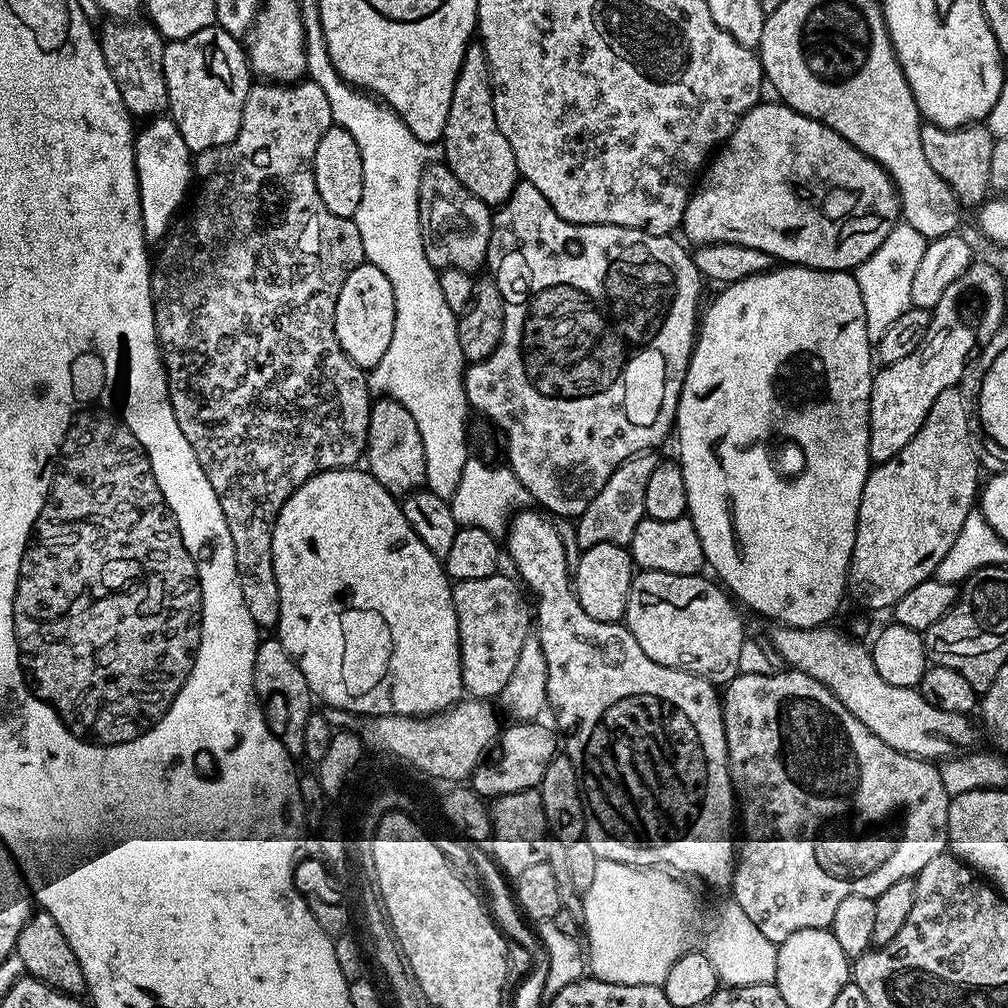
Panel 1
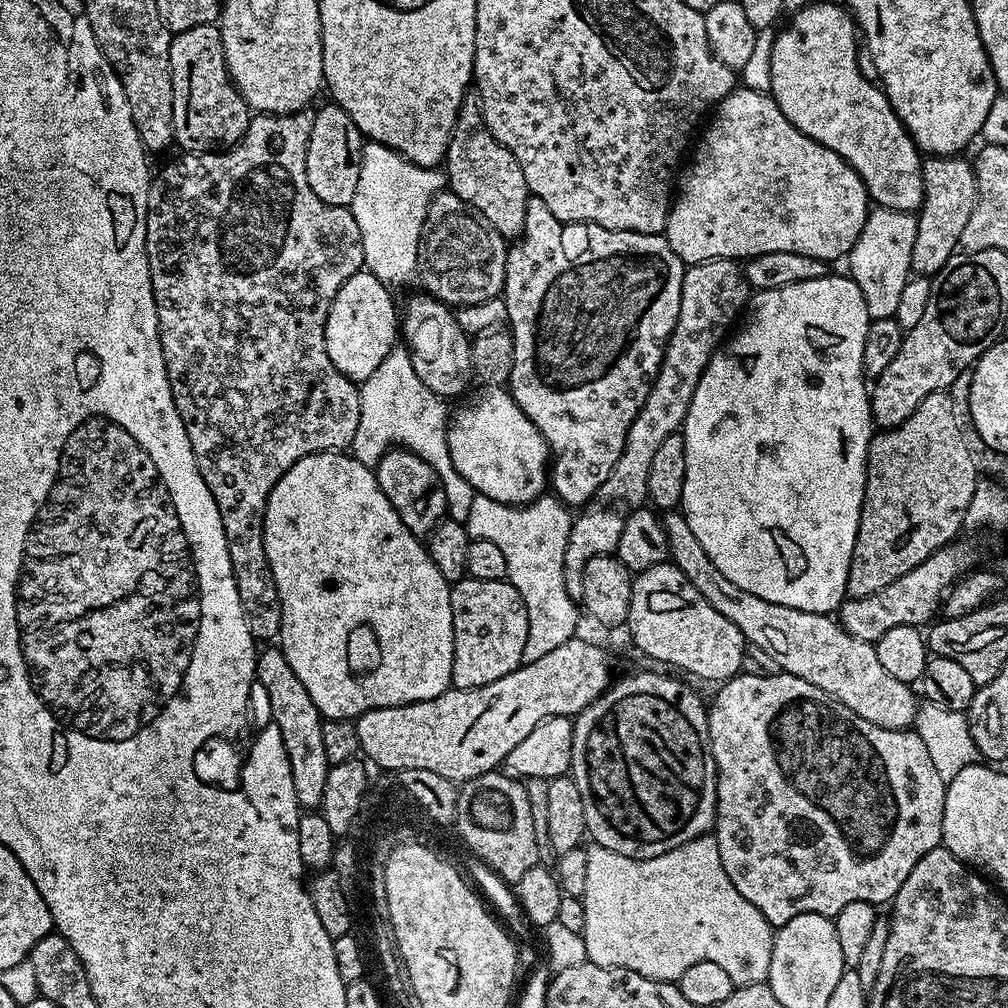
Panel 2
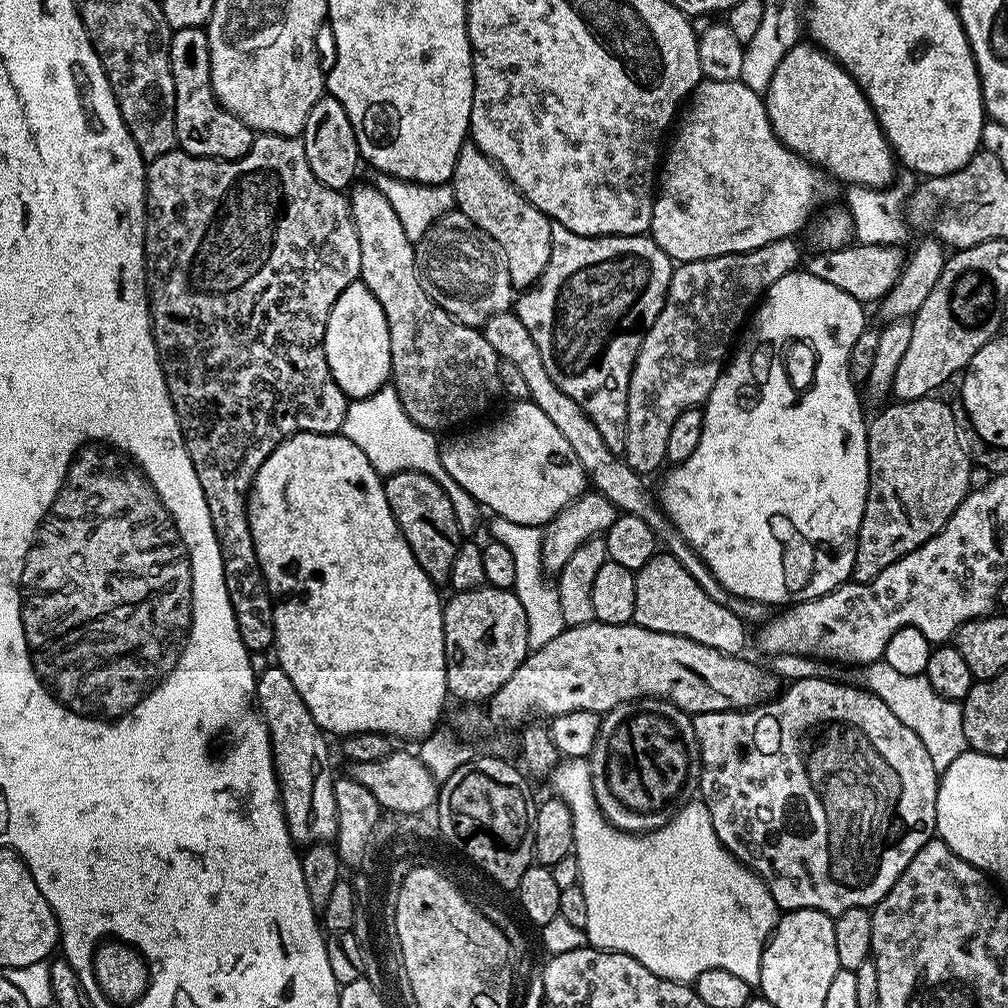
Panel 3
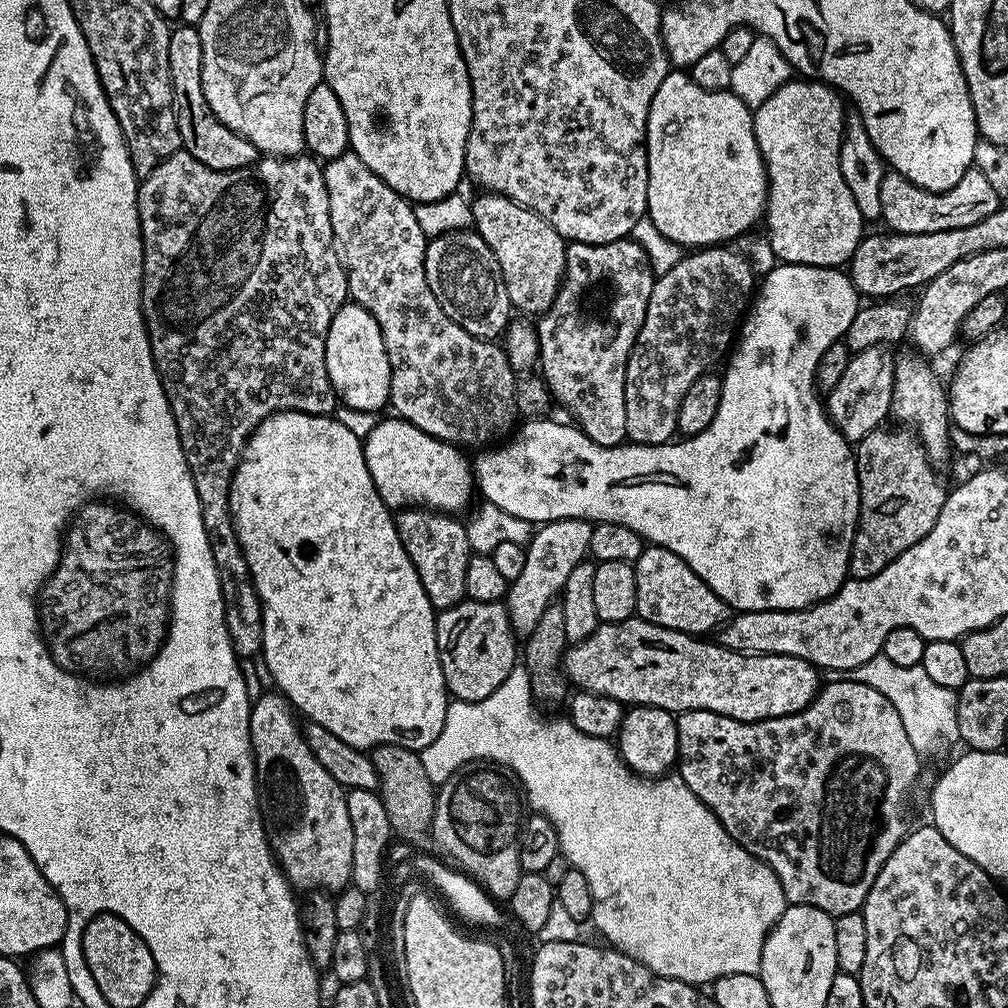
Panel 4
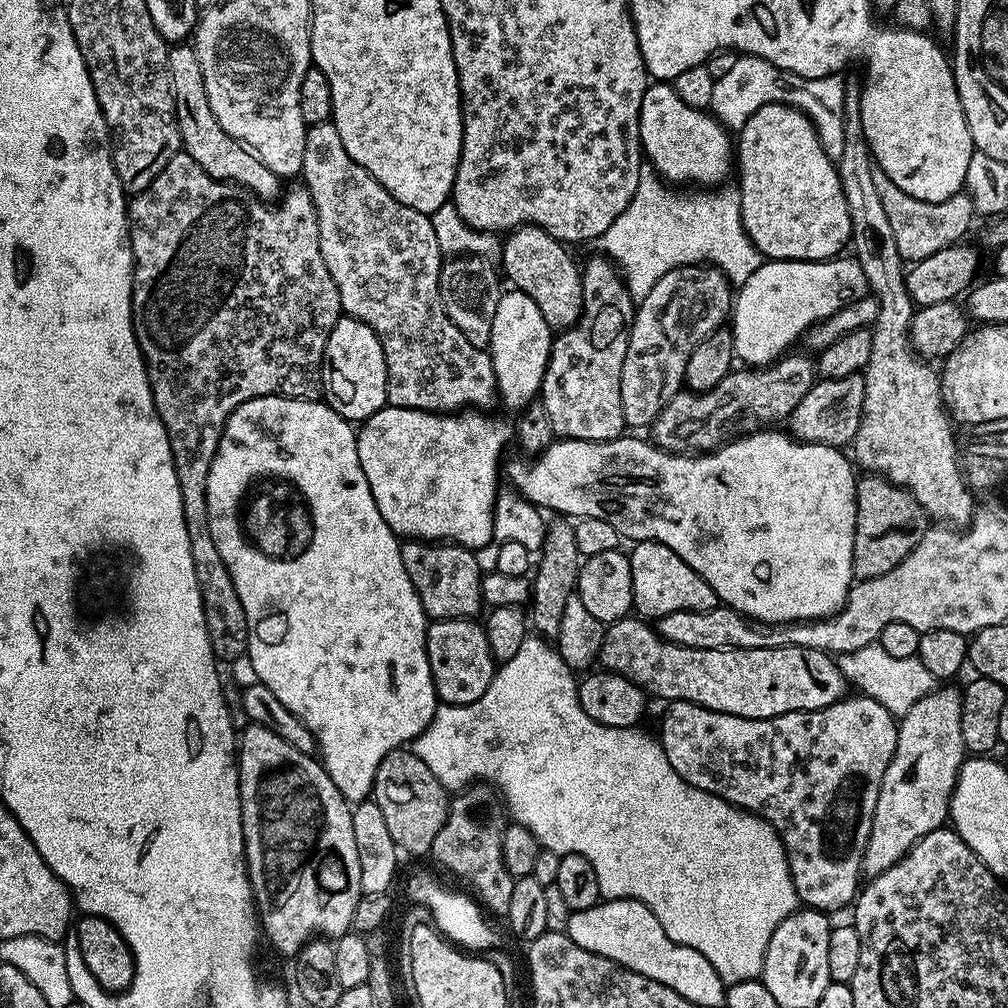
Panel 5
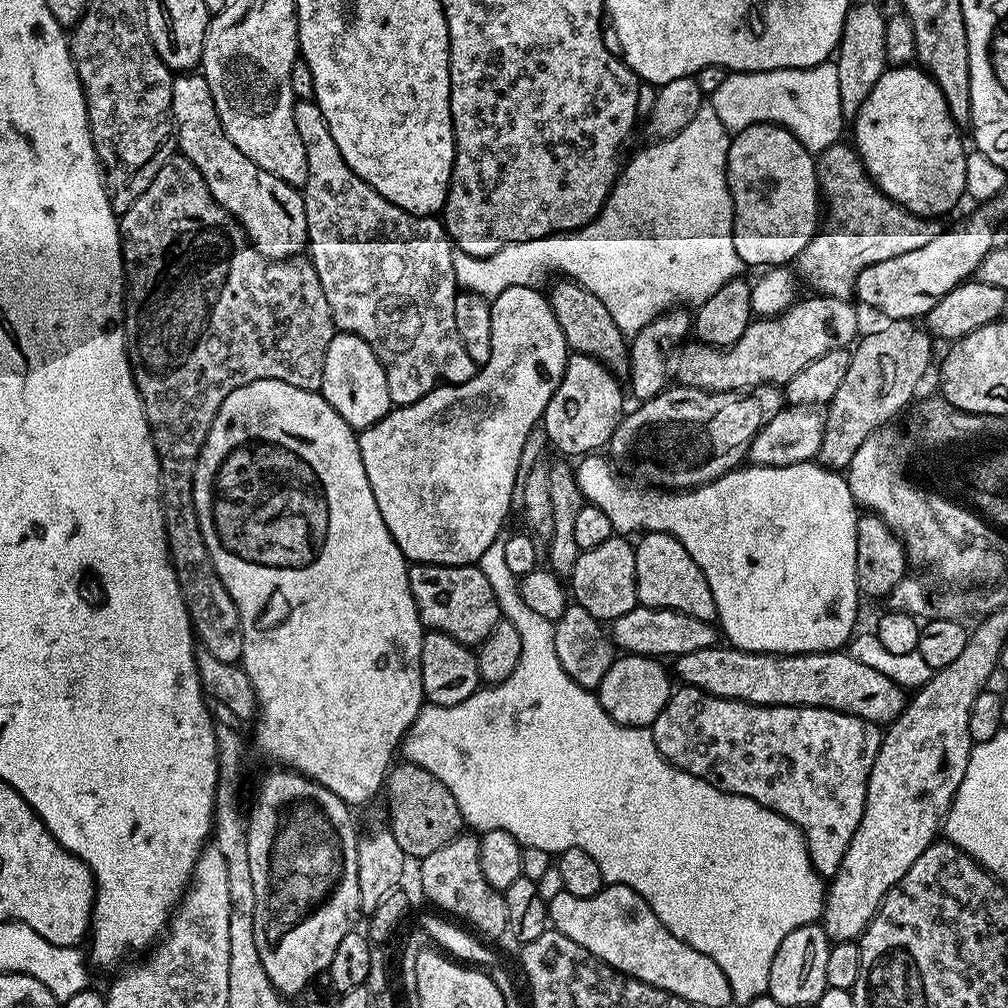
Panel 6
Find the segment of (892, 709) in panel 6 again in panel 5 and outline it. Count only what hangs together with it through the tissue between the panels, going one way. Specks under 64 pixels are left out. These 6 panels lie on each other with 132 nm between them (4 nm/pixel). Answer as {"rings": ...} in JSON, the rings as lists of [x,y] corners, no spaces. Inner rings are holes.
{"rings":[[[640,618],[615,620],[605,627],[598,664],[603,671],[613,672],[634,682],[644,689],[649,697],[657,696],[658,699],[664,700],[663,702],[694,702],[715,712],[725,712],[751,720],[765,720],[791,712],[813,712],[836,704],[846,696],[846,681],[840,673],[839,663],[822,650],[806,650],[798,646],[758,650],[694,650],[662,639],[651,623]]]}

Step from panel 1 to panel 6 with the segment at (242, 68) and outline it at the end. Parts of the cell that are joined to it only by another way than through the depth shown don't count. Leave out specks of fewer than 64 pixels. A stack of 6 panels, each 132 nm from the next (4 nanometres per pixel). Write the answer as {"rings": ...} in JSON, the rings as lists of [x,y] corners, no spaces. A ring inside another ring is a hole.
{"rings":[[[203,78],[196,80],[172,85],[172,120],[176,124],[179,155],[187,158],[198,174],[202,174],[218,206],[226,209],[244,227],[248,241],[259,252],[270,260],[299,257],[308,246],[306,206],[301,189],[293,188],[282,182],[282,178],[250,162],[250,158],[246,158],[246,154],[226,138],[210,86]]]}

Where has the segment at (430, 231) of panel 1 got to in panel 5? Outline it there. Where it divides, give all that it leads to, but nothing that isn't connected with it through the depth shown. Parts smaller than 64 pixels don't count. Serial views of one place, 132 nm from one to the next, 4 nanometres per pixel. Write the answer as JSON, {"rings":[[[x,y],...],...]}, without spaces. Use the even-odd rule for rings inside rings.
{"rings":[[[457,255],[443,261],[440,269],[439,290],[444,312],[459,328],[459,332],[472,346],[485,349],[492,339],[492,319],[498,308],[502,285],[496,278],[491,263],[478,256]]]}

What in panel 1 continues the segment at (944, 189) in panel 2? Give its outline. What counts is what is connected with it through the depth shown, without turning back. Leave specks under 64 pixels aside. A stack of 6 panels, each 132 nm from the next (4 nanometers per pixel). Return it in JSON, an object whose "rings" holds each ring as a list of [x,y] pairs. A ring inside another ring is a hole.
{"rings":[[[927,122],[920,125],[922,138],[922,154],[926,154],[926,162],[954,190],[961,205],[979,206],[989,199],[992,179],[990,178],[990,158],[994,154],[996,140],[992,131],[983,123],[973,122],[962,128],[943,128]]]}

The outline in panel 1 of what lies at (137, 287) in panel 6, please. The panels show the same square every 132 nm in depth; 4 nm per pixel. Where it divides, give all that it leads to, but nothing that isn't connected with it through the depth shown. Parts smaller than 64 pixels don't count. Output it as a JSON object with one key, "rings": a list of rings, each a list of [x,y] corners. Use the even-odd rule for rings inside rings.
{"rings":[[[304,78],[290,84],[253,83],[246,94],[242,126],[232,143],[195,153],[194,180],[197,185],[200,183],[196,201],[185,220],[180,218],[175,221],[175,231],[164,237],[159,245],[160,253],[157,256],[155,253],[152,264],[152,309],[156,323],[156,343],[160,346],[164,373],[168,375],[168,401],[172,403],[174,418],[178,418],[182,434],[186,434],[186,442],[194,446],[194,454],[210,486],[214,486],[214,494],[218,494],[218,506],[222,506],[222,514],[226,514],[226,526],[230,526],[230,538],[234,542],[234,562],[238,570],[238,582],[246,598],[246,610],[250,610],[250,618],[254,618],[260,630],[275,629],[280,623],[278,582],[274,578],[272,561],[272,535],[274,522],[282,506],[290,494],[298,490],[298,486],[302,486],[317,472],[359,465],[368,446],[368,423],[374,403],[370,380],[365,369],[350,362],[336,333],[336,303],[342,282],[350,278],[359,264],[365,263],[362,234],[358,234],[355,219],[338,218],[338,214],[330,214],[330,210],[326,210],[314,182],[314,150],[318,150],[318,138],[322,138],[322,134],[326,134],[326,130],[333,126],[330,102],[322,86],[313,80]]]}

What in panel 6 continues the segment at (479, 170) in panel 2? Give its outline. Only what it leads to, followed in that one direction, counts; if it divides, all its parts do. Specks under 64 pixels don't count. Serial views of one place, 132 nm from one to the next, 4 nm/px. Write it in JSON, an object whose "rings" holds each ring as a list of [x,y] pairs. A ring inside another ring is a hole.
{"rings":[[[567,278],[557,279],[557,284],[550,291],[554,318],[558,318],[558,326],[562,326],[562,334],[566,338],[569,349],[578,356],[593,356],[600,361],[613,376],[624,378],[629,375],[629,341],[618,330],[618,322],[610,318],[610,310],[602,306],[590,290],[586,290],[576,281]]]}

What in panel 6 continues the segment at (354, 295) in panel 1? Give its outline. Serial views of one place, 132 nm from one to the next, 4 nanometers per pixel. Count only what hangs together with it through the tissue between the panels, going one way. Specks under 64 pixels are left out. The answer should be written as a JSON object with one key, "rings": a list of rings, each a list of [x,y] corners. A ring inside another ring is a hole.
{"rings":[[[337,331],[326,350],[326,362],[319,391],[324,401],[354,430],[377,424],[393,407],[386,386],[386,374],[372,347],[349,332]]]}

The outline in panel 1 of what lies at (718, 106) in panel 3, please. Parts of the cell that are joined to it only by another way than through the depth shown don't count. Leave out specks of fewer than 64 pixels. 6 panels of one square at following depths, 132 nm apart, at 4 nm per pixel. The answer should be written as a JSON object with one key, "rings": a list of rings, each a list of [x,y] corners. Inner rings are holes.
{"rings":[[[761,102],[754,105],[742,117],[736,129],[732,131],[732,136],[725,140],[719,151],[711,157],[703,173],[702,183],[688,199],[682,232],[685,232],[696,246],[702,244],[754,246],[754,250],[766,250],[766,254],[770,254],[773,261],[783,262],[788,266],[819,268],[821,272],[852,272],[859,268],[862,262],[866,262],[866,258],[870,258],[870,254],[874,254],[874,250],[878,250],[882,242],[886,242],[886,236],[890,234],[890,230],[894,230],[894,226],[901,223],[901,220],[900,196],[896,192],[896,183],[888,177],[888,171],[881,164],[862,154],[862,150],[850,146],[850,142],[846,142],[842,134],[830,130],[822,122],[794,111],[783,102]]]}

